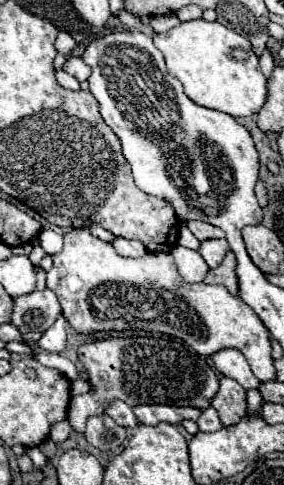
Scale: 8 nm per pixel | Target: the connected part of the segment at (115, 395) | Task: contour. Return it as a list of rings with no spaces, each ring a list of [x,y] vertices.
[[[130,336],[130,338],[106,338],[106,340],[94,340],[86,342],[78,348],[78,358],[86,368],[88,380],[92,390],[88,394],[76,396],[70,400],[70,410],[68,410],[68,420],[74,430],[84,432],[86,420],[90,416],[100,416],[104,410],[116,402],[122,400],[128,406],[138,406],[138,404],[176,404],[176,406],[196,406],[206,410],[210,406],[212,396],[218,392],[218,376],[216,372],[202,360],[198,354],[194,354],[190,348],[186,348],[184,342],[174,340],[170,336]]]

